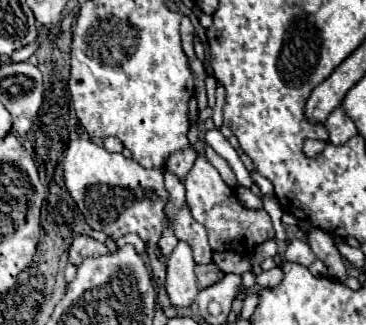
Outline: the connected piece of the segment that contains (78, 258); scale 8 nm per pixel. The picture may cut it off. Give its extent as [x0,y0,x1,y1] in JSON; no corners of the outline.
[69,234,107,266]

